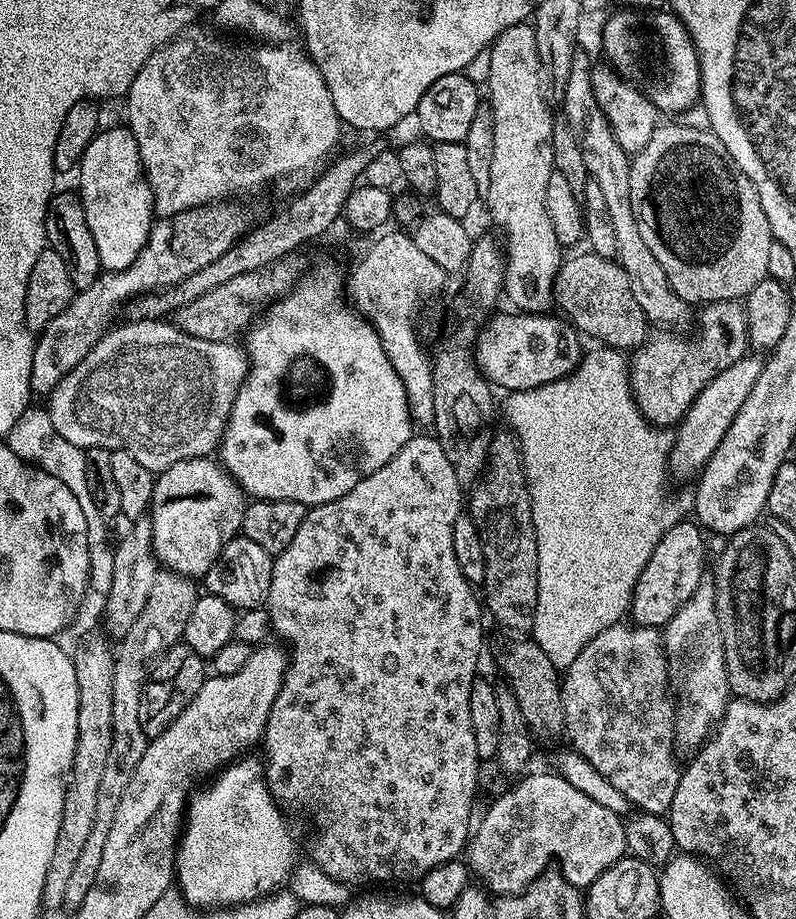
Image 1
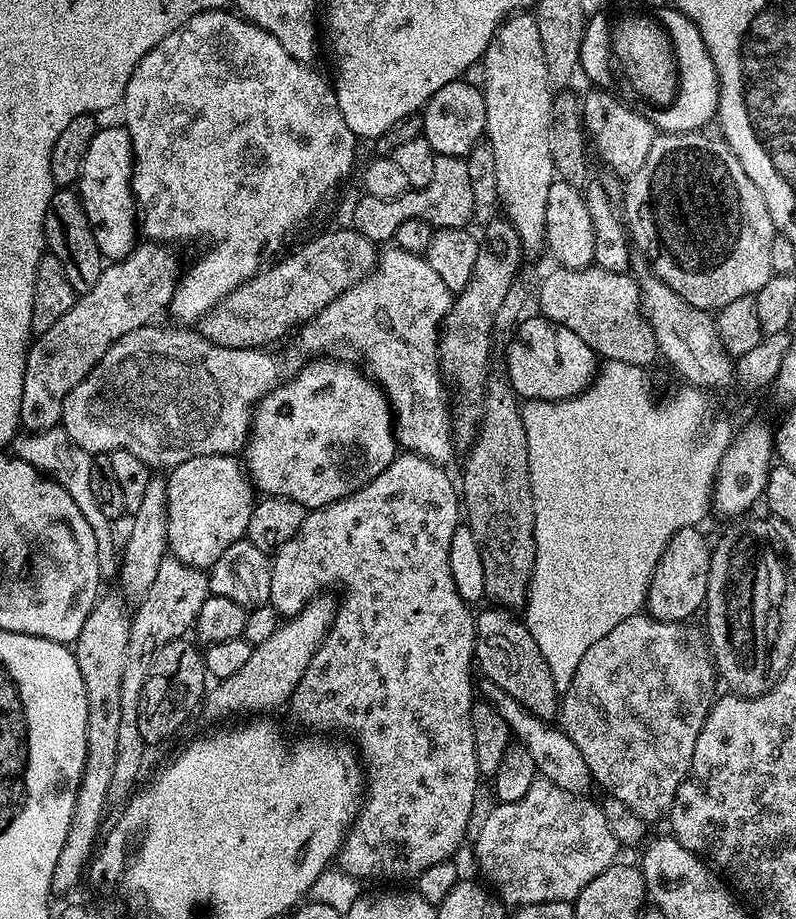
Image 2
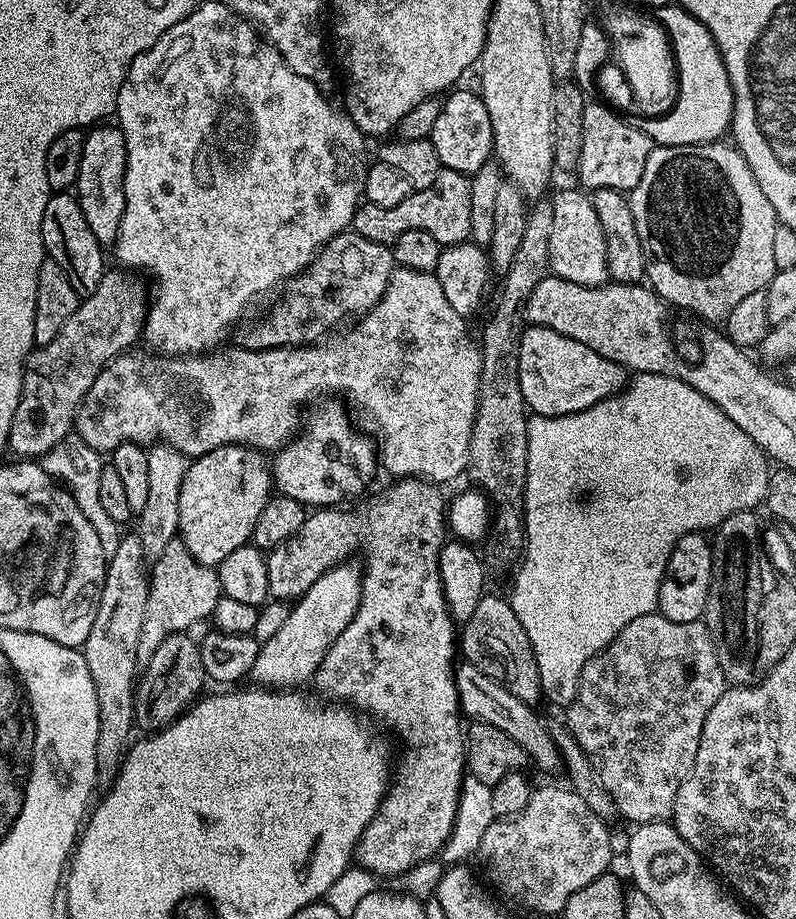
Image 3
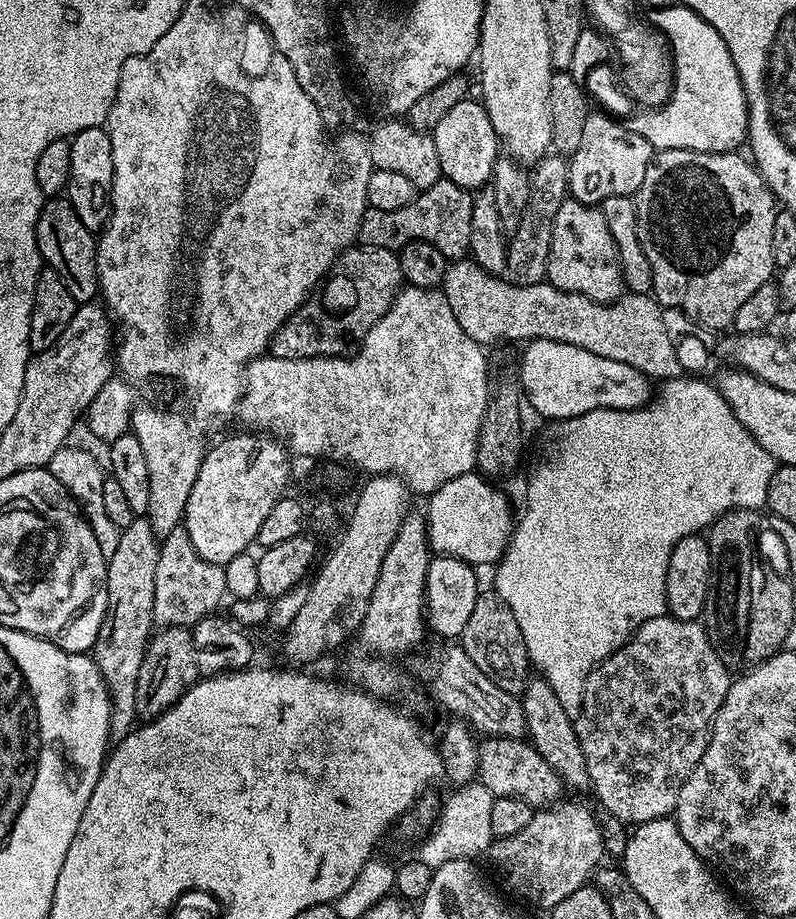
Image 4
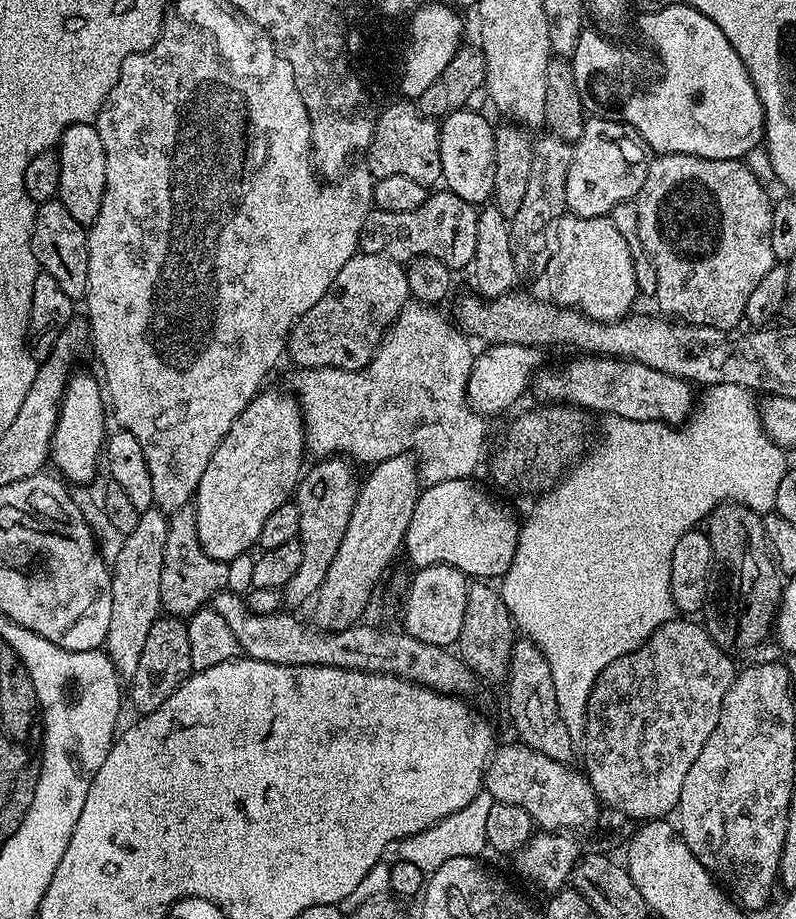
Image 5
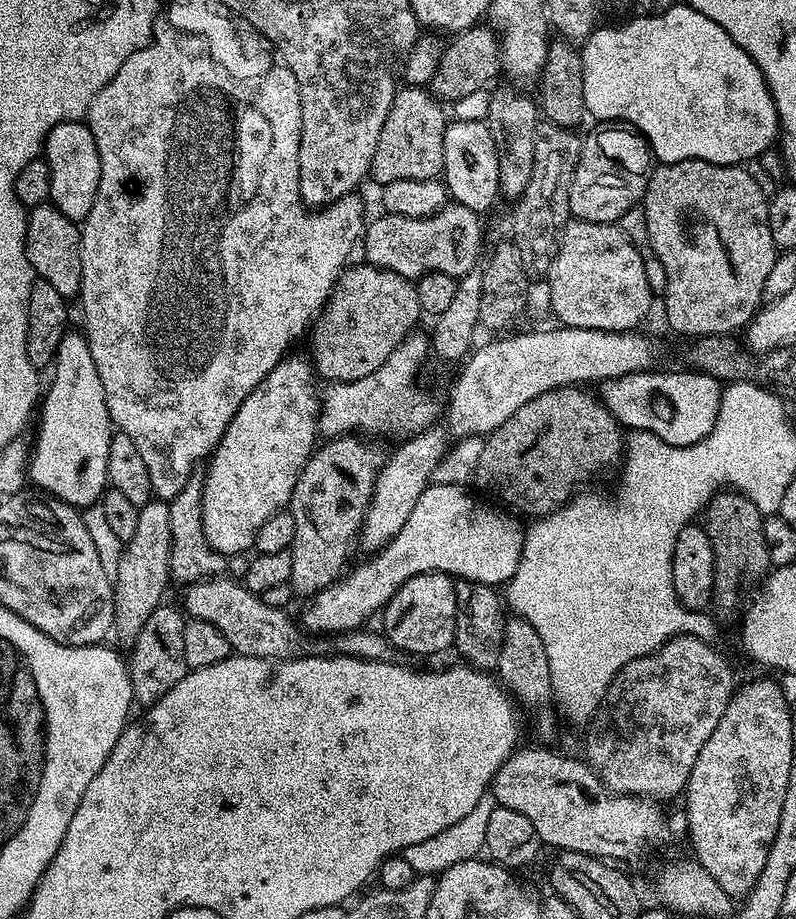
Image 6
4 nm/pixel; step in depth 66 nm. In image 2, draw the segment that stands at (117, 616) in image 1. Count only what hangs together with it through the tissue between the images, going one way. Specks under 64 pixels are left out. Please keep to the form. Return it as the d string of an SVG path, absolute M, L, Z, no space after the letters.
M160 474L153 475L150 486L146 486L146 498L142 498L138 510L131 513L132 529L128 532L128 541L123 541L122 555L118 560L118 581L120 580L119 591L125 601L139 602L146 598L146 590L154 583L154 577L158 575L158 566L162 566L162 558L168 552L168 502L167 502L167 483L165 477Z

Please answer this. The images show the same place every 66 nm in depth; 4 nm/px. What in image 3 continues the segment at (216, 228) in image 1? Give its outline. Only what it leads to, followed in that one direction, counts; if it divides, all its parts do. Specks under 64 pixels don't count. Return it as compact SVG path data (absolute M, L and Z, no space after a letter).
M105 271L102 282L98 286L98 290L94 290L94 294L83 297L78 306L78 310L74 310L74 314L70 314L70 318L66 318L66 326L62 326L62 330L58 330L58 334L45 344L33 347L28 353L28 360L24 363L24 381L22 382L22 394L18 402L18 410L14 410L14 422L10 422L10 434L8 435L8 448L16 451L20 458L39 458L45 456L54 446L58 446L58 442L62 442L73 431L76 422L76 412L80 409L80 404L84 400L84 396L90 390L90 386L94 386L94 378L98 378L98 374L103 368L112 361L115 356L121 355L125 350L131 349L132 344L137 339L141 339L144 318L146 315L146 296L139 292L126 277L123 271L112 272Z

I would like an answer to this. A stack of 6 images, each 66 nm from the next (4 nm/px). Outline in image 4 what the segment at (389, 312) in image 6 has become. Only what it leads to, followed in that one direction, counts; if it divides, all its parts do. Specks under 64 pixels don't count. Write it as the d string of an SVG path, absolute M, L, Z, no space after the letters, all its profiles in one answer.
M360 244L345 248L318 291L289 316L276 331L271 351L282 358L314 358L315 356L347 356L390 310L396 293L402 287L397 253L391 248L375 248Z

